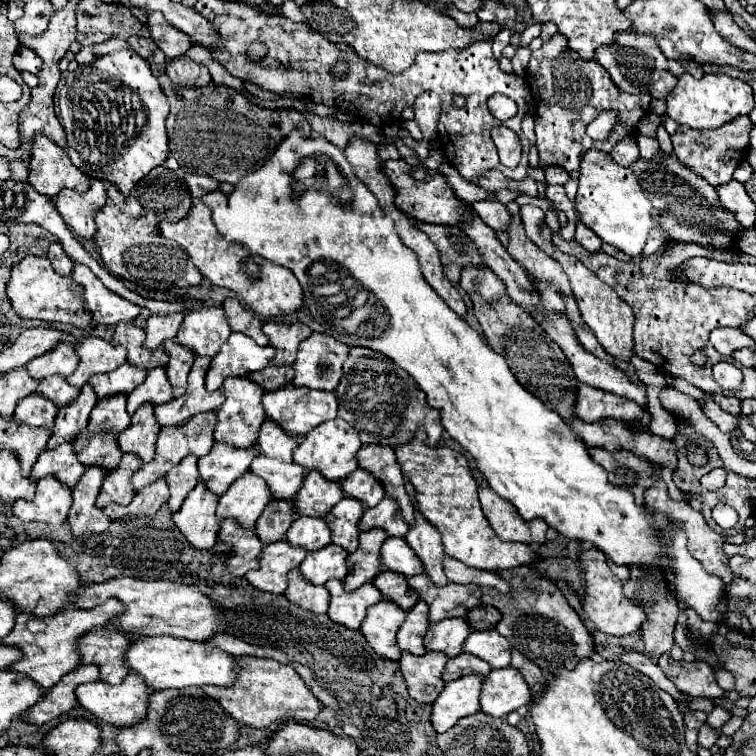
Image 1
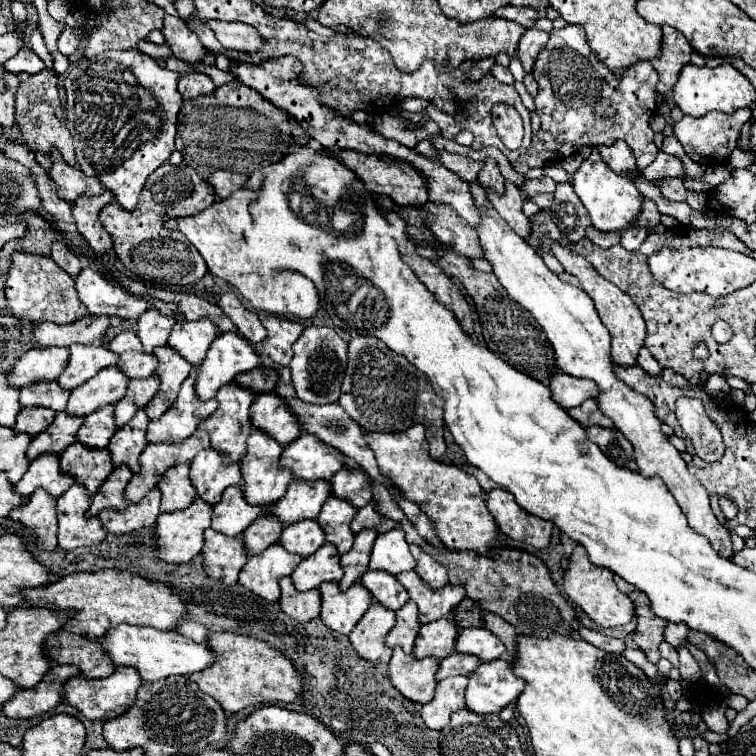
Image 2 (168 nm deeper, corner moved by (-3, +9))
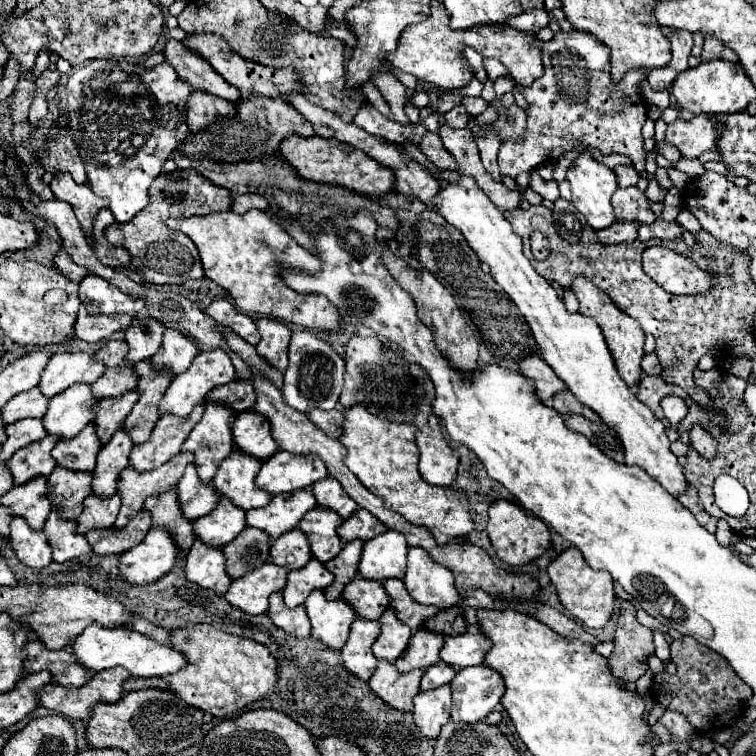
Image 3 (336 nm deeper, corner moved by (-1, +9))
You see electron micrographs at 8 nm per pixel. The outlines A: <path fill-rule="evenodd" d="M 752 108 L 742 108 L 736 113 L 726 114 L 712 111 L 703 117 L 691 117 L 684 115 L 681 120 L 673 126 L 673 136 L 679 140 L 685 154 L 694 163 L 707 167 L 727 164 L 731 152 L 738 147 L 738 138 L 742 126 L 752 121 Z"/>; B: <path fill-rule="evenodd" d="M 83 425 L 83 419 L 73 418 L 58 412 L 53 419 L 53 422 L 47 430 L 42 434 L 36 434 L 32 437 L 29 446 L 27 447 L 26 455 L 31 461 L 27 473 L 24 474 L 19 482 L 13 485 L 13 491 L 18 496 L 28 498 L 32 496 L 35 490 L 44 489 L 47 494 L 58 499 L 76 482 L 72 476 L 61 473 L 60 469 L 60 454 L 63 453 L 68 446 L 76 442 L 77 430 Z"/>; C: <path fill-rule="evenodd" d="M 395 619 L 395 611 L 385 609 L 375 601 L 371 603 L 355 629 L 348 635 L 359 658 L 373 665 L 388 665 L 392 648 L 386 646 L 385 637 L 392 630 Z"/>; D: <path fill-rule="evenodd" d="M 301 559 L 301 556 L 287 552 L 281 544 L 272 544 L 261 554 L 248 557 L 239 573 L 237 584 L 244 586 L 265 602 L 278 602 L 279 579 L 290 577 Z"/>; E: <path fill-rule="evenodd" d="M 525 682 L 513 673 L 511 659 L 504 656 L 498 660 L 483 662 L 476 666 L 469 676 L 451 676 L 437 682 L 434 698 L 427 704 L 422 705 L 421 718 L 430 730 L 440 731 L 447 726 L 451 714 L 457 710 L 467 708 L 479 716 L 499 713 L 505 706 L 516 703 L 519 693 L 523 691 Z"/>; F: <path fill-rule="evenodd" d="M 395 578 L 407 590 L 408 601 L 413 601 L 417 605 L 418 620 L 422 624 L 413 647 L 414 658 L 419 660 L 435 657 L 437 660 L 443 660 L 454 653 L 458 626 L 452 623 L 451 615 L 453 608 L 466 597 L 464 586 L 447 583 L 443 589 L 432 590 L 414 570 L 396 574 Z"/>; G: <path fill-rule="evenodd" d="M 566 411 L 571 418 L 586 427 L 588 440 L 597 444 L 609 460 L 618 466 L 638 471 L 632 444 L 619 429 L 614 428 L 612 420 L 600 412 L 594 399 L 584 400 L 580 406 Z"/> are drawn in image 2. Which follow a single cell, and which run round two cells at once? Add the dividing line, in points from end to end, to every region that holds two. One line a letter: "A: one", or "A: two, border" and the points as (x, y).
A: one
B: two, border (59, 457), (55, 453), (42, 453), (31, 461)
C: one
D: one
E: two, border (468, 677), (464, 690), (464, 706)
F: two, border (450, 616), (444, 616), (422, 624)
G: two, border (586, 427), (590, 424), (608, 428), (613, 427)

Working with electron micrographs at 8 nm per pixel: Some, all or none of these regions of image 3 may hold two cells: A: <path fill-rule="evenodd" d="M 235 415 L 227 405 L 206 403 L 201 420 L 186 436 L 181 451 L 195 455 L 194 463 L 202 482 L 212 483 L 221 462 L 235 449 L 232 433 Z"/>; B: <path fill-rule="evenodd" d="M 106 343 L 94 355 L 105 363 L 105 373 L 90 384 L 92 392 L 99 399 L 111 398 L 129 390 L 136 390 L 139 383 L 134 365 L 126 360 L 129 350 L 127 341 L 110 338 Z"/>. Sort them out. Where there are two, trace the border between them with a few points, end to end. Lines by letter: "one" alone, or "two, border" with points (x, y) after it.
A: one
B: one

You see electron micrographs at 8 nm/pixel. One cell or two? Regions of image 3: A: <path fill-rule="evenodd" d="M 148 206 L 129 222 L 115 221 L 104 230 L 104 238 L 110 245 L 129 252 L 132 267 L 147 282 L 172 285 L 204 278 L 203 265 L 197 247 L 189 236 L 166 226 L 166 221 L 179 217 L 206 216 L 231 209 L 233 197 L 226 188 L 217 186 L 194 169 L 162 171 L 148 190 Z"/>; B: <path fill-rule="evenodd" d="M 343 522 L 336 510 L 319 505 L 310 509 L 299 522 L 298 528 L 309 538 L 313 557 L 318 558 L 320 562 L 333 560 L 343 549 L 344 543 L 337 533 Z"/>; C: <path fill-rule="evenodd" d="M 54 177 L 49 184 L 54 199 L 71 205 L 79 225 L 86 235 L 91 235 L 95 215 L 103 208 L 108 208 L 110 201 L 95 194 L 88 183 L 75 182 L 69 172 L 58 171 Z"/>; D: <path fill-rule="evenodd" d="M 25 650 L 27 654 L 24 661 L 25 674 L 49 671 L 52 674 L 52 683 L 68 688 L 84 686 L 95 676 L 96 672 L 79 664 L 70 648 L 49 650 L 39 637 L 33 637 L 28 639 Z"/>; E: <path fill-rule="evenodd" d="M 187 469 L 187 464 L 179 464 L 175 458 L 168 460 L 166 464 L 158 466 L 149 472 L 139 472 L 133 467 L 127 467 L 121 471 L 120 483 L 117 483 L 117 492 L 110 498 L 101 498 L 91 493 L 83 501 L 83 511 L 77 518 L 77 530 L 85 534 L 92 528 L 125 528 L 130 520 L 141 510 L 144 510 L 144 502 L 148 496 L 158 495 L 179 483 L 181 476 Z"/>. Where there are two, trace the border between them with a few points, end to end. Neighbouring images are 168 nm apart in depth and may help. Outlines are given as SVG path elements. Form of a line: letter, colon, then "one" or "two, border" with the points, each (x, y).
A: one
B: one
C: one
D: one
E: two, border (118, 491), (121, 501), (114, 525)

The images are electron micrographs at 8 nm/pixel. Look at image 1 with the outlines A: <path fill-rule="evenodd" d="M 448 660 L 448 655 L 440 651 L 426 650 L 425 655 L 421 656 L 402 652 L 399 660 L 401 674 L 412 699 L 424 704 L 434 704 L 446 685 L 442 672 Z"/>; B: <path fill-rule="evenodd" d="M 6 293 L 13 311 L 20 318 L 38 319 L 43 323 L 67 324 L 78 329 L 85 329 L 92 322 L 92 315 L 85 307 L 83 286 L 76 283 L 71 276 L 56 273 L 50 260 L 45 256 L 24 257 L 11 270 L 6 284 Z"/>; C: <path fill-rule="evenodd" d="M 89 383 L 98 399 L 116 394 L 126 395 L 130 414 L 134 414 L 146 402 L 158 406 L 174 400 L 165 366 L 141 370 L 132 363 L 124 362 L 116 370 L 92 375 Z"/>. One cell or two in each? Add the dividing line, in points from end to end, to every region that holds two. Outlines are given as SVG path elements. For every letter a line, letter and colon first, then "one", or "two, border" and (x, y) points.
A: one
B: one
C: two, border (148, 370), (143, 381), (127, 396)

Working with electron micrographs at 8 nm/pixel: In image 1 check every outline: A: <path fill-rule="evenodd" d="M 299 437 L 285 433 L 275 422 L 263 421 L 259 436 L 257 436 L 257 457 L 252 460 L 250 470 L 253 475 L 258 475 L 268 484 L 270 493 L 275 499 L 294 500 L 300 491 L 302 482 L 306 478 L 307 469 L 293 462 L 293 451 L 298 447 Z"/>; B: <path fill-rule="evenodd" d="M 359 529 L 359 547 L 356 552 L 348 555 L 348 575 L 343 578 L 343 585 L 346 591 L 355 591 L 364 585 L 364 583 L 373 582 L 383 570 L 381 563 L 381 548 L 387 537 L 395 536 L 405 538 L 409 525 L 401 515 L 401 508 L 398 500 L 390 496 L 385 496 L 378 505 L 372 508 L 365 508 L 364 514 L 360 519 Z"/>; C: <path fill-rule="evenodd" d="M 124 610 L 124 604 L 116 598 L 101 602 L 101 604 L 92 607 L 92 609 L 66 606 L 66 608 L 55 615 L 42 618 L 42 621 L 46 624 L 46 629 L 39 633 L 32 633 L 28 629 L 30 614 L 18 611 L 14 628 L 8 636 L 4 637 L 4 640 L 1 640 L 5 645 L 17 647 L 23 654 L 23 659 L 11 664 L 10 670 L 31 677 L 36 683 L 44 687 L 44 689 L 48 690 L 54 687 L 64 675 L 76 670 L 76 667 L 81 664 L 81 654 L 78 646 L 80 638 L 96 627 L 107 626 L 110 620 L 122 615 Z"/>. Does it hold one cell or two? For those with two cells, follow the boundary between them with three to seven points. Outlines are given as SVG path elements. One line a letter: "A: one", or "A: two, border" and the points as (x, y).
A: one
B: two, border (361, 531), (378, 527), (389, 535)
C: one

